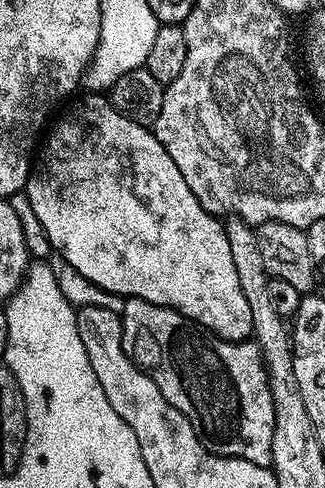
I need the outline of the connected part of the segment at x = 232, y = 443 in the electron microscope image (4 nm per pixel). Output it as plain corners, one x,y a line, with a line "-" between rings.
138,297
128,298
124,304
124,324
149,329
157,344
157,370
152,370
151,376
159,391
171,407
183,414
205,448
221,457
238,457
268,466
271,462
271,421
266,410
264,413
253,398
252,387
245,382
245,369
237,362
238,346
214,339
167,305
156,305

